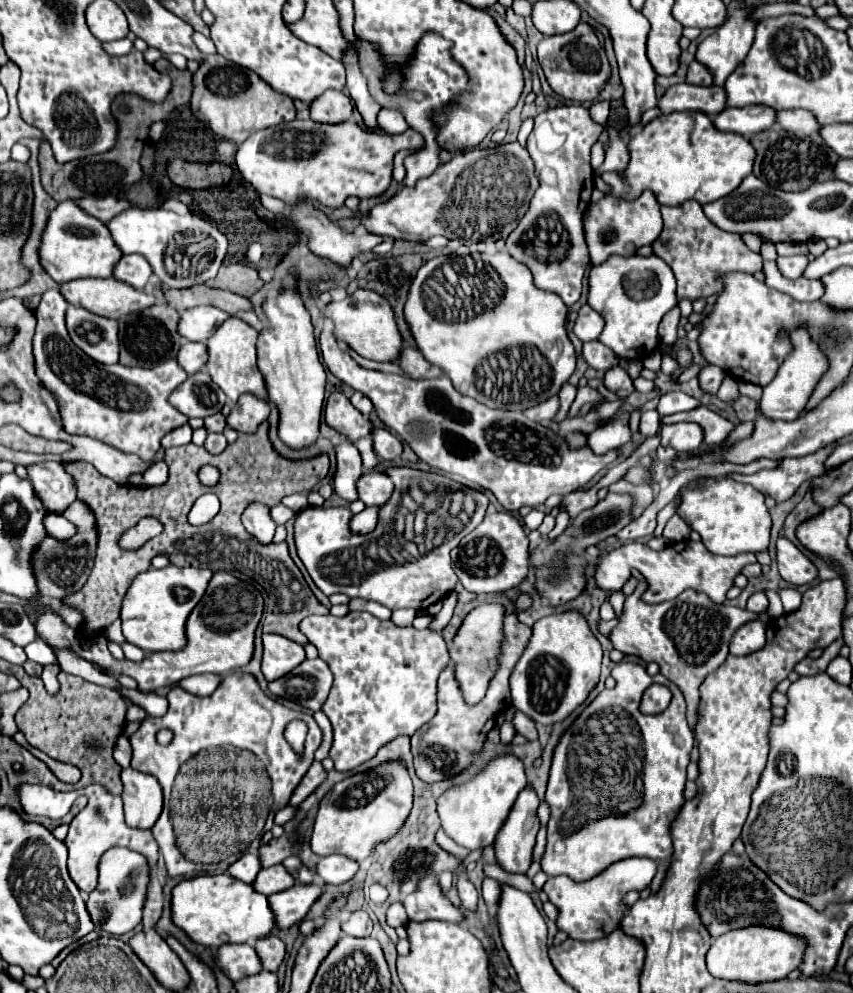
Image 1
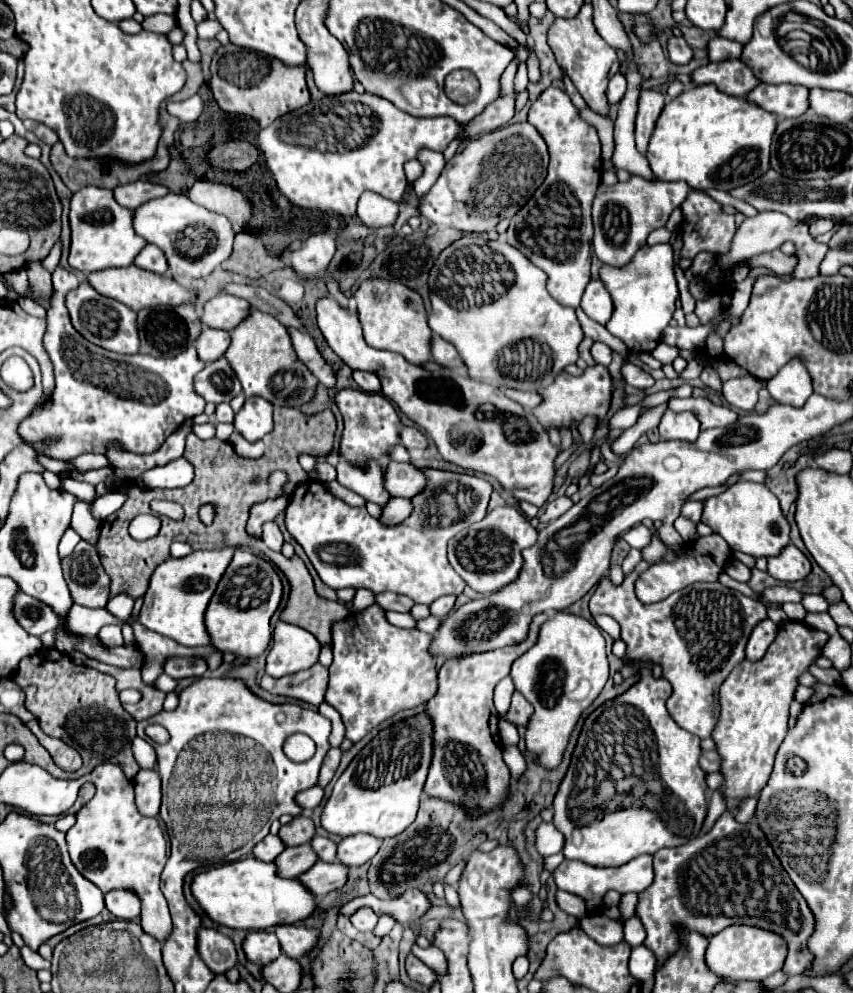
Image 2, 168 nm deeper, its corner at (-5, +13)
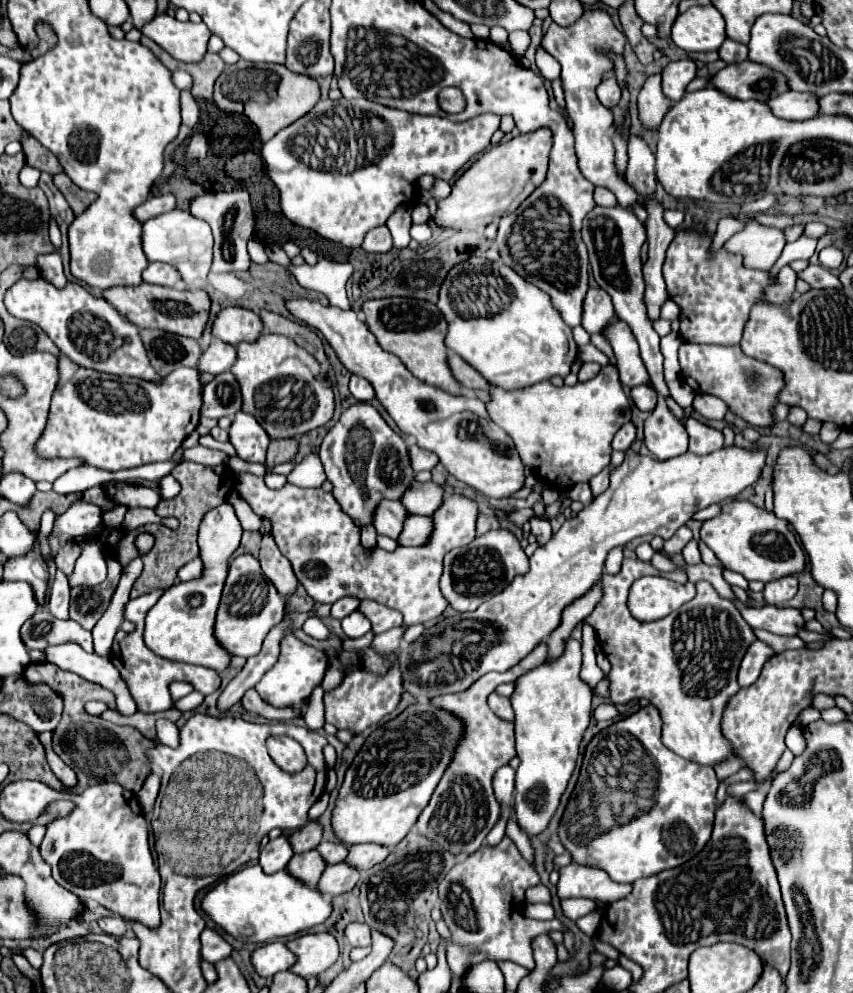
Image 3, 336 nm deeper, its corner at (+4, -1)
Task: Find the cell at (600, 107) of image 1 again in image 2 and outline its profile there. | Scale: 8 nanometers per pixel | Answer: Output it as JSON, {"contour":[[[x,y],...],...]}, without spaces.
{"contour":[[[615,74],[615,76],[609,80],[609,88],[607,88],[607,100],[609,100],[609,104],[613,106],[613,104],[621,102],[621,98],[625,96],[625,90],[627,90],[625,76]]]}

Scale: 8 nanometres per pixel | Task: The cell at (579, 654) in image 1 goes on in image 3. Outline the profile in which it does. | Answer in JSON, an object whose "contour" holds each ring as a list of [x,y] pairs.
{"contour":[[[570,638],[570,640],[566,642],[566,652],[564,652],[558,660],[546,662],[546,664],[534,668],[532,672],[524,674],[522,678],[518,678],[518,680],[516,680],[516,690],[514,690],[514,694],[510,696],[510,700],[512,700],[512,708],[514,708],[514,712],[516,712],[516,720],[514,720],[514,724],[516,724],[516,750],[518,750],[518,758],[522,760],[522,762],[520,762],[520,768],[516,770],[514,818],[516,818],[516,824],[518,824],[518,826],[520,826],[520,828],[530,836],[530,838],[540,836],[540,834],[548,828],[552,816],[556,814],[556,808],[558,808],[558,804],[560,804],[560,798],[562,798],[562,794],[564,794],[564,790],[566,790],[566,786],[568,786],[568,782],[570,782],[570,778],[572,778],[572,772],[574,772],[574,768],[576,768],[580,742],[582,742],[584,732],[586,732],[586,728],[588,728],[588,724],[590,724],[590,714],[592,714],[592,690],[590,690],[588,684],[584,684],[584,682],[580,680],[580,666],[582,666],[582,650],[580,650],[580,642],[574,638]]]}

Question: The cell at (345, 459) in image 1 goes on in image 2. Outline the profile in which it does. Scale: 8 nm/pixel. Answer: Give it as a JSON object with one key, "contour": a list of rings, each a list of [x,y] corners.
{"contour":[[[341,460],[337,464],[337,480],[369,502],[385,504],[389,500],[389,492],[383,488],[383,470],[379,464],[369,464],[369,468],[353,468],[353,464],[345,464],[345,460]]]}

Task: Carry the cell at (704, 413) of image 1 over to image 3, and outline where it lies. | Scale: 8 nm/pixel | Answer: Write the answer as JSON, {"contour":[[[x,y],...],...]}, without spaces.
{"contour":[[[688,418],[686,430],[690,436],[690,452],[692,454],[704,456],[704,454],[710,454],[710,452],[716,452],[722,448],[724,436],[720,430],[714,430],[694,418]]]}

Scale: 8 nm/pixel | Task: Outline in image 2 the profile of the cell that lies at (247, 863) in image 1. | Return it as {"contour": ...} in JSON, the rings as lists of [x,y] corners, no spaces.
{"contour":[[[265,836],[263,842],[259,842],[255,848],[253,848],[253,856],[257,860],[263,860],[263,862],[273,862],[281,852],[283,852],[283,842],[279,840],[279,836]]]}

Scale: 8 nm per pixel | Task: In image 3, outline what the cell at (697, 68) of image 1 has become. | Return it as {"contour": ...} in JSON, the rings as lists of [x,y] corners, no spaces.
{"contour":[[[726,38],[726,42],[720,46],[720,58],[726,60],[728,64],[734,64],[734,62],[744,62],[748,58],[748,46],[746,44],[740,44],[740,42],[734,42],[730,38]]]}

